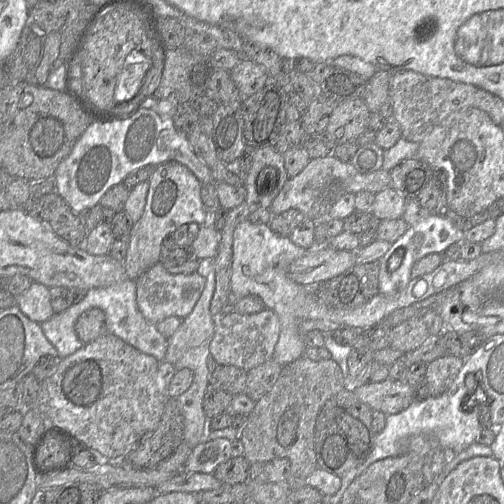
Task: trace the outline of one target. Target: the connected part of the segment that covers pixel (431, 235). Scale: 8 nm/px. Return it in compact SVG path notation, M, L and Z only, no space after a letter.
M432 212L425 218L409 225L406 232L391 243L388 251L378 260L380 264L379 293L385 296L396 296L398 292L407 287L412 279L411 271L418 260L431 253L444 254L447 249L463 237L482 243L493 233L495 220L487 219L478 224L465 221L458 227L448 217Z

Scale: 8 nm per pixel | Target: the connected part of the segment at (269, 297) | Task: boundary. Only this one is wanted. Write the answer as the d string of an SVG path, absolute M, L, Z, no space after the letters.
M246 219L240 222L234 229L232 245L232 273L230 279L230 287L233 293L231 301L234 303L236 300L246 295L254 294L259 296L266 304L266 307L271 309L278 316L281 322L281 332L274 351L273 359L283 367L298 358L303 357L304 350L306 348L306 343L300 332L300 322L302 319L297 316L299 294L301 291L310 290L314 292L314 290L297 284L288 276L289 266L295 260L304 255L306 251L306 249L295 245L290 237L281 236L275 233L268 224L254 224L250 222L249 219Z

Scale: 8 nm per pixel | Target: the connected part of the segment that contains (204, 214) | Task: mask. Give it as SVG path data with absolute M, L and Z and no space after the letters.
M171 161L156 166L149 179L146 205L141 218L134 223L124 259L126 276L137 279L146 270L160 263L162 241L179 227L188 223L208 224L210 215L201 197L202 183L185 165Z

